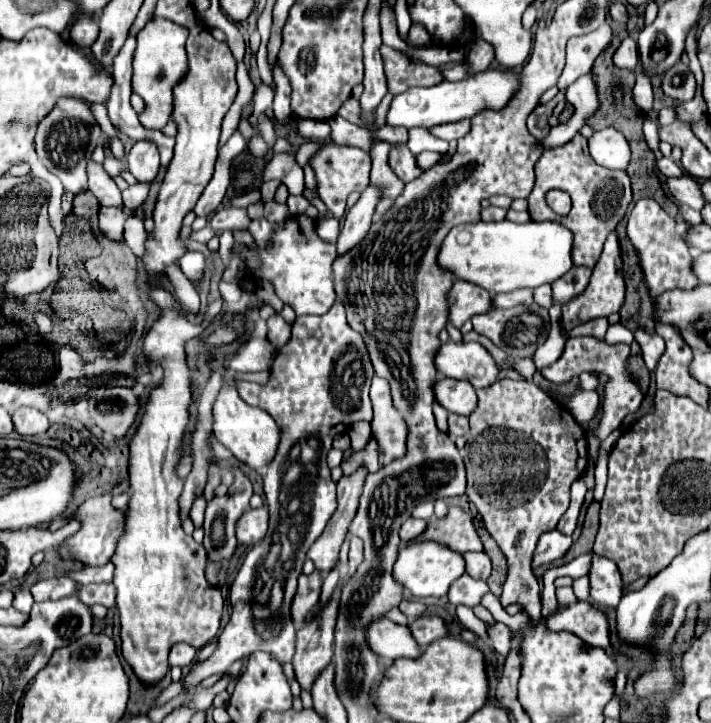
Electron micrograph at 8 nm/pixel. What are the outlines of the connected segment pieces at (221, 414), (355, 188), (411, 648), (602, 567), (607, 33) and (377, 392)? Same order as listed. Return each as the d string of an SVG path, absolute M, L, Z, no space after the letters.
M222 384L216 402L212 404L212 414L214 414L214 438L224 444L240 462L248 464L250 468L258 470L264 468L272 462L276 448L278 448L278 440L280 440L280 430L276 426L276 422L260 408L248 406L236 392L234 386L230 384Z
M326 142L318 148L318 152L310 158L310 166L316 174L318 182L318 196L326 204L326 208L340 218L346 210L346 198L350 192L362 192L368 186L370 174L370 154L362 152L360 148L352 146L338 146L334 142Z
M388 618L372 620L372 624L368 624L368 646L378 656L386 656L390 660L396 660L400 656L416 658L422 652L412 638L408 626L396 624Z
M592 552L592 566L590 566L590 600L602 606L616 608L622 594L624 594L624 582L620 578L620 572L612 560L606 560L606 556L596 556Z
M608 24L600 26L598 30L582 36L582 38L570 38L568 50L566 50L566 66L562 70L562 76L558 78L556 88L566 90L580 76L588 74L594 60L610 44L610 40L612 40L612 28Z
M374 376L370 386L370 398L374 408L370 438L378 442L378 454L384 454L388 462L396 460L408 452L408 424L404 424L404 418L400 416L400 412L396 412L396 406L392 404L388 380Z

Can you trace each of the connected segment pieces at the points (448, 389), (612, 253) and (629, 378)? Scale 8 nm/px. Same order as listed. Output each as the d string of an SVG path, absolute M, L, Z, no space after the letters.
M440 378L436 380L436 388L432 390L434 390L436 402L442 404L448 412L468 416L476 408L476 390L466 380Z
M616 232L612 236L608 236L606 244L604 244L604 252L600 256L600 262L596 264L590 284L588 288L576 296L576 300L570 300L568 304L564 304L564 312L562 312L562 320L564 320L564 328L570 330L578 324L584 324L592 318L600 318L600 316L610 316L612 312L618 312L624 304L624 294L626 294L626 284L624 284L624 272L622 272L622 256L620 256L620 242Z
M578 336L578 338L568 338L560 360L556 360L556 364L552 364L548 368L542 368L540 372L546 380L550 380L554 384L568 382L576 374L582 374L582 372L600 372L600 374L608 376L608 380L604 384L604 396L602 396L596 426L588 430L588 436L596 436L598 440L604 440L612 430L616 430L620 426L620 422L626 414L632 414L632 412L638 410L638 406L641 405L642 398L644 398L636 378L628 370L628 358L630 358L630 346L628 344L608 346L606 342L600 342L596 338Z

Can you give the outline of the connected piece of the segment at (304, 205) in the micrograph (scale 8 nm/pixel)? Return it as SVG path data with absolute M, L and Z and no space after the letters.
M289 195L287 199L287 206L289 208L289 212L296 216L305 212L306 209L310 206L310 203L303 195Z

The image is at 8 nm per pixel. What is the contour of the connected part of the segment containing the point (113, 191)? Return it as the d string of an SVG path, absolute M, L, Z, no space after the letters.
M88 162L88 190L96 198L102 198L102 206L124 206L120 190L116 188L114 180L104 172L102 164Z

